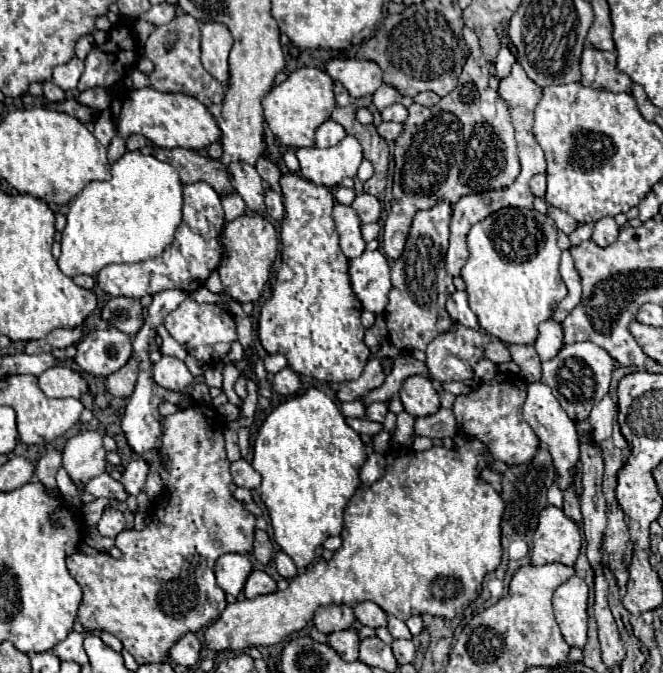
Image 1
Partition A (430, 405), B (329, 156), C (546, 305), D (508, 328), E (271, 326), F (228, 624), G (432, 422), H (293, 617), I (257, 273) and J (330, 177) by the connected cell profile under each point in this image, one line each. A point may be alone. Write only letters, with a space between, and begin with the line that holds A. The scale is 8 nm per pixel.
A
B J
C D
E
F H
G
I

